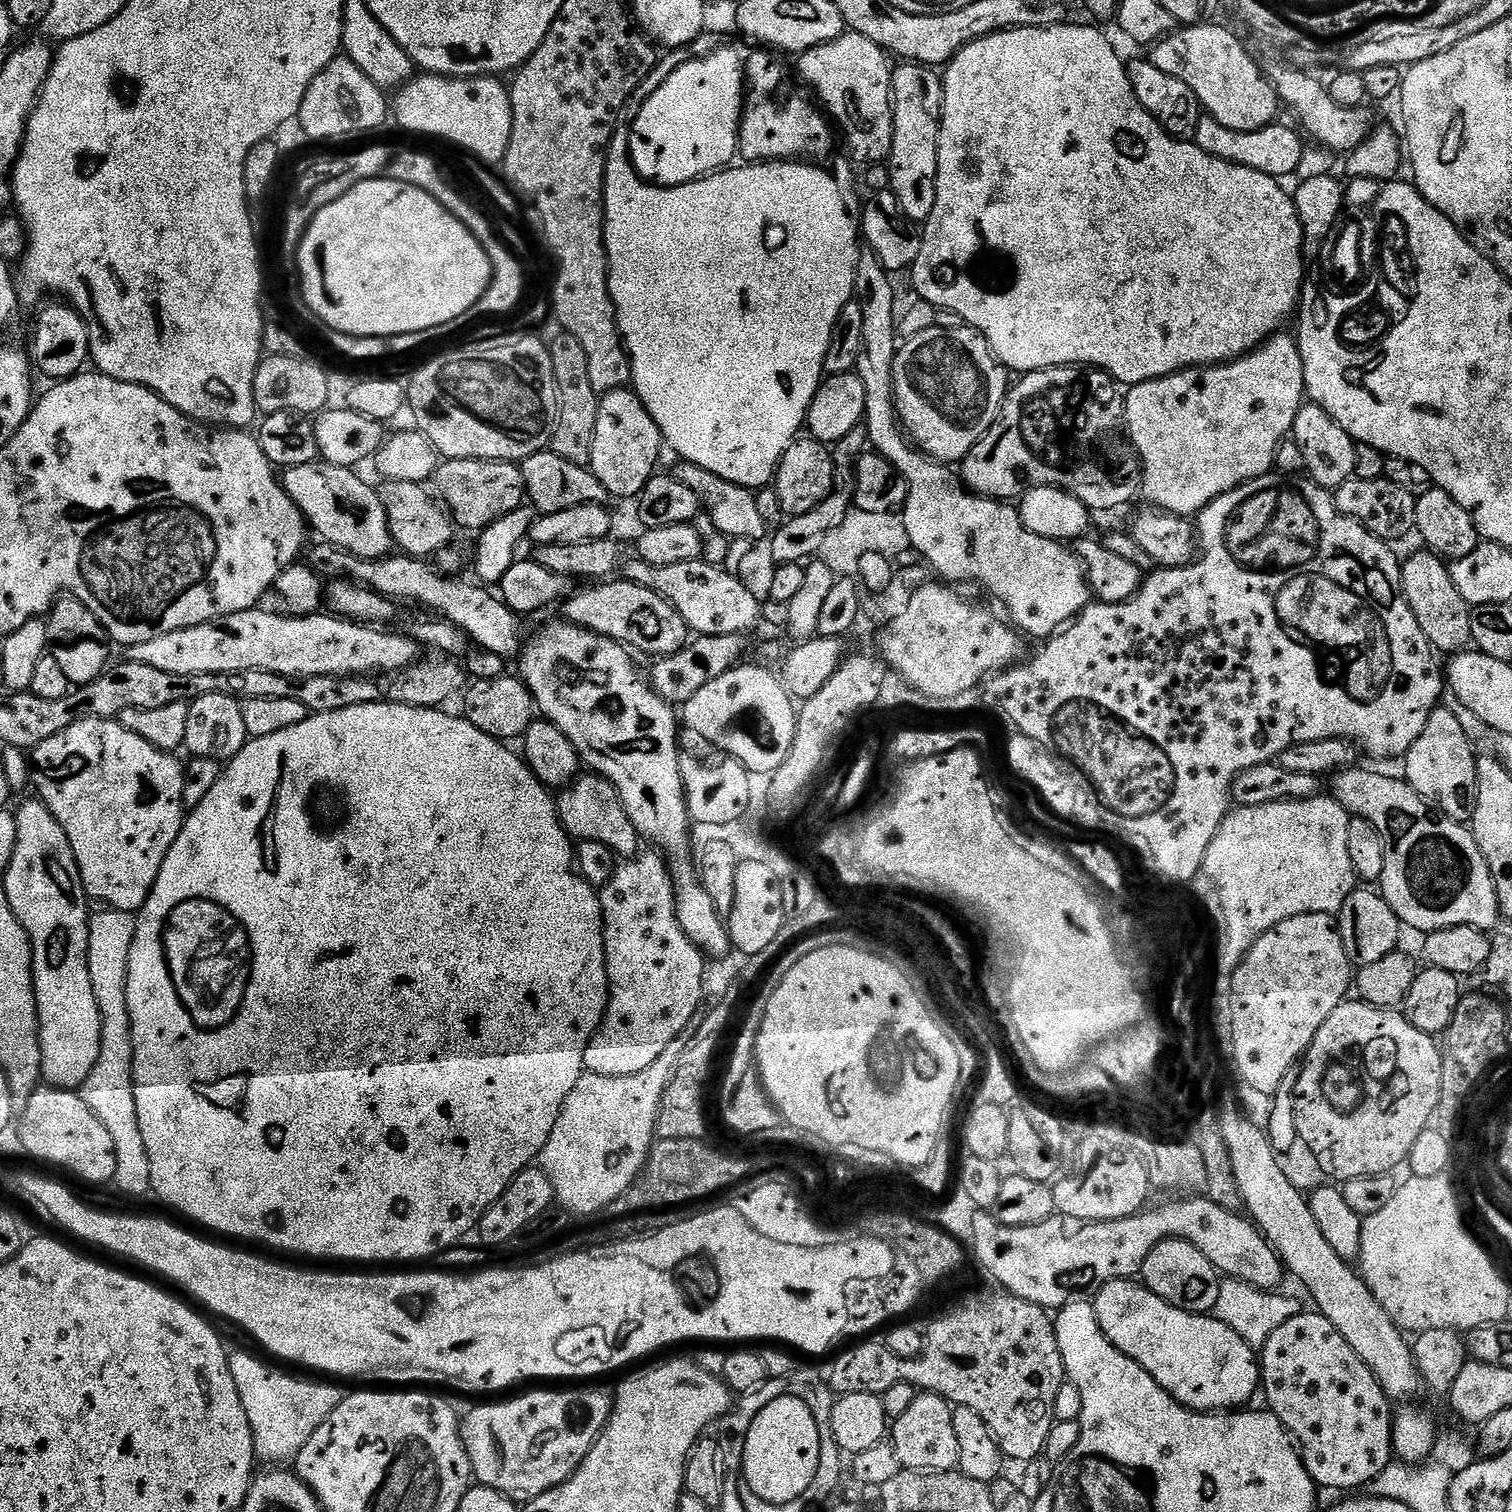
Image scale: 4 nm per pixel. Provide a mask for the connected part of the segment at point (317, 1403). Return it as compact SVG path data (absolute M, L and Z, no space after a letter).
M233 1351L228 1357L228 1365L230 1374L234 1374L234 1386L238 1386L238 1398L242 1398L246 1418L250 1418L254 1450L268 1466L283 1465L283 1460L295 1461L302 1446L310 1442L310 1434L314 1434L314 1430L318 1430L318 1426L330 1418L342 1399L342 1392L334 1385L315 1384L312 1380L287 1376L248 1352Z

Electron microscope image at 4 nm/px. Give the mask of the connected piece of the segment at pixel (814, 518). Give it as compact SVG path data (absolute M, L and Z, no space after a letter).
M863 423L854 426L846 438L835 444L832 452L832 490L826 499L806 514L789 517L783 521L771 535L772 557L776 564L795 564L807 561L825 547L825 536L834 529L842 527L846 516L853 509L856 497L856 461L865 455L869 447L868 431Z

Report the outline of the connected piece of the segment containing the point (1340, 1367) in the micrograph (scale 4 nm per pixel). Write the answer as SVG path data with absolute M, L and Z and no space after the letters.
M1303 1310L1296 1317L1290 1318L1288 1322L1282 1323L1278 1330L1274 1332L1262 1347L1258 1359L1260 1361L1260 1378L1262 1381L1262 1396L1268 1399L1267 1407L1282 1422L1282 1426L1292 1435L1296 1441L1300 1456L1304 1459L1306 1470L1310 1474L1312 1481L1321 1489L1337 1488L1338 1491L1344 1492L1340 1494L1348 1494L1351 1488L1360 1488L1371 1485L1373 1480L1378 1478L1378 1474L1382 1474L1382 1470L1386 1470L1386 1466L1393 1463L1394 1453L1392 1450L1392 1422L1394 1419L1394 1404L1389 1400L1388 1396L1382 1390L1382 1386L1378 1386L1378 1382L1374 1378L1374 1374L1370 1374L1370 1370L1366 1366L1366 1362L1362 1362L1362 1358L1358 1358L1358 1354L1354 1354L1354 1350L1350 1347L1350 1342L1346 1342L1346 1338L1342 1338L1342 1334L1338 1334L1338 1330L1334 1326L1330 1326L1330 1322L1323 1314L1315 1310Z

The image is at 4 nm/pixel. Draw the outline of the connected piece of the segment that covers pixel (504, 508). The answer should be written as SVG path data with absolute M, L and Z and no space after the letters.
M445 459L436 469L434 484L440 487L439 499L446 505L455 523L459 527L461 524L464 528L476 528L475 530L487 528L498 518L521 507L526 500L524 479L519 467L506 460Z

